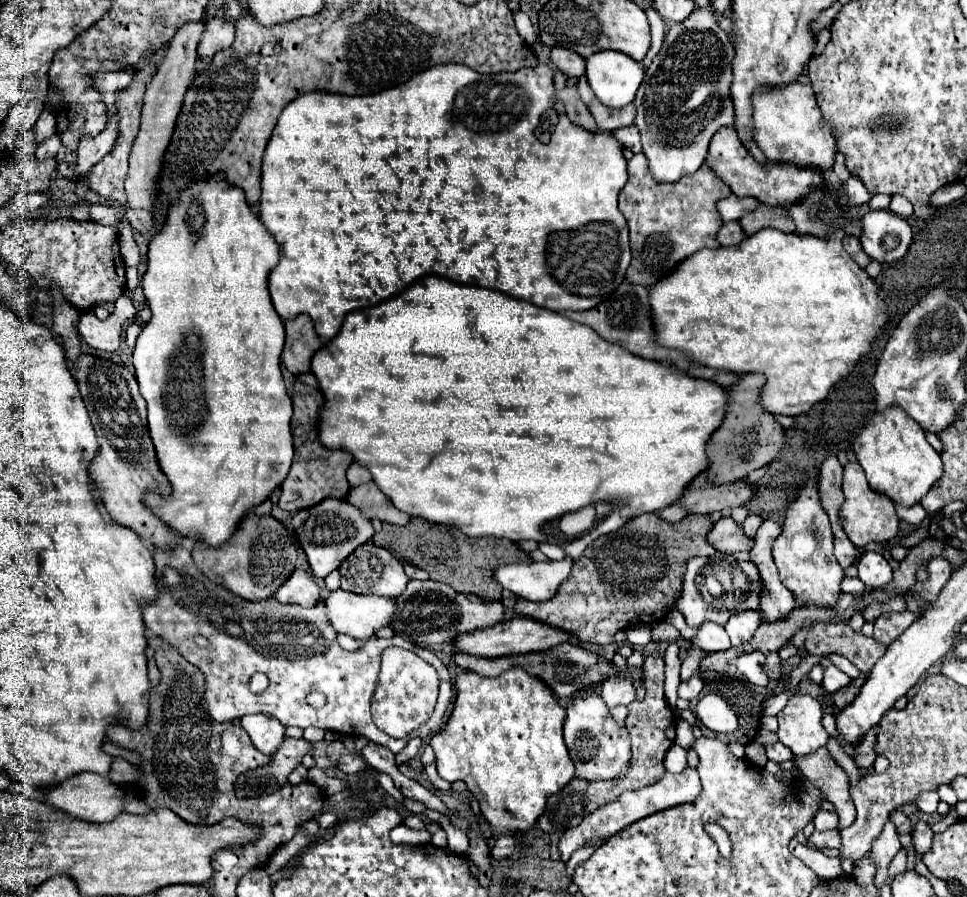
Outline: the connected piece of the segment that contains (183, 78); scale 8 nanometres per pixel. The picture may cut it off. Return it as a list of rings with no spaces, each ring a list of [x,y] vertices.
[[[201,21],[183,25],[183,29],[179,29],[179,33],[175,33],[173,41],[169,43],[169,49],[165,51],[165,57],[159,63],[153,81],[147,85],[143,113],[141,113],[141,129],[129,157],[129,177],[125,187],[127,209],[153,209],[155,181],[161,169],[161,159],[167,149],[167,143],[171,141],[175,119],[179,115],[187,87],[193,81],[197,71],[197,45],[203,37],[203,31],[205,31],[205,25]]]

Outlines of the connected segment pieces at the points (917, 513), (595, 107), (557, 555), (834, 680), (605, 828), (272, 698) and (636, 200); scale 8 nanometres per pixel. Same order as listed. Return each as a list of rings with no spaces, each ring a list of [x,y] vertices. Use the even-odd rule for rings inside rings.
[[[919,503],[913,505],[913,507],[901,507],[901,505],[897,505],[897,515],[903,521],[913,523],[913,525],[921,525],[923,519],[927,519],[927,513],[925,513],[925,509]]]
[[[579,77],[577,89],[579,89],[581,99],[589,107],[589,111],[591,111],[591,115],[597,121],[597,127],[601,131],[613,131],[613,129],[619,129],[619,127],[625,127],[625,125],[631,125],[633,123],[633,119],[635,119],[635,105],[633,103],[629,103],[627,107],[621,107],[621,109],[605,107],[595,97],[595,93],[591,93],[591,87],[587,83],[587,77]]]
[[[541,543],[539,545],[539,549],[551,559],[551,561],[561,561],[561,559],[565,559],[565,553],[563,553],[563,549],[559,547],[559,545],[549,545],[549,543]]]
[[[827,657],[821,659],[821,667],[823,667],[823,683],[821,685],[825,687],[827,693],[835,693],[849,685],[849,677],[843,671],[839,671]]]
[[[687,767],[683,773],[679,775],[673,775],[673,773],[665,773],[655,785],[647,785],[643,789],[637,789],[637,791],[627,791],[623,793],[617,801],[613,803],[607,803],[603,807],[599,807],[597,811],[593,811],[591,815],[587,815],[577,827],[573,829],[567,829],[565,833],[561,833],[559,837],[559,853],[561,853],[561,859],[567,861],[571,857],[573,851],[577,851],[579,847],[583,845],[591,845],[591,843],[597,843],[599,839],[607,839],[615,833],[619,833],[621,829],[625,829],[627,825],[647,817],[647,815],[653,815],[657,811],[663,811],[667,807],[675,807],[675,805],[683,805],[683,803],[691,803],[695,801],[695,797],[699,795],[701,791],[701,781],[699,781],[699,773],[691,767]]]
[[[177,545],[173,551],[161,551],[153,547],[153,557],[155,557],[155,579],[157,579],[157,589],[159,589],[159,599],[155,605],[147,605],[143,607],[143,617],[145,617],[145,625],[147,629],[165,639],[169,645],[173,645],[191,665],[197,665],[197,669],[203,671],[205,675],[205,699],[207,699],[207,709],[209,715],[223,723],[223,721],[235,721],[243,715],[249,713],[265,713],[265,715],[273,715],[277,717],[285,727],[321,727],[325,731],[337,731],[341,735],[353,735],[353,737],[367,737],[369,741],[389,747],[393,753],[399,753],[407,743],[409,737],[405,739],[393,739],[387,737],[387,733],[383,733],[381,729],[377,729],[373,725],[371,719],[371,697],[375,691],[375,685],[379,681],[379,667],[381,667],[381,653],[383,649],[397,645],[403,649],[413,651],[415,655],[419,655],[423,661],[427,661],[429,665],[433,665],[439,673],[439,694],[435,705],[435,713],[433,717],[419,727],[413,737],[427,737],[427,735],[435,735],[441,729],[443,723],[443,715],[451,703],[453,697],[453,685],[451,685],[451,677],[447,667],[443,665],[443,661],[431,653],[429,649],[421,649],[415,643],[403,639],[403,637],[393,637],[393,639],[379,639],[379,637],[371,637],[359,651],[345,651],[339,643],[337,643],[337,631],[333,629],[331,621],[327,621],[327,609],[323,603],[303,609],[299,605],[295,605],[295,613],[293,607],[279,603],[275,597],[269,597],[265,601],[247,601],[247,599],[239,599],[239,595],[227,591],[223,585],[213,583],[209,577],[205,577],[193,563],[191,551],[183,545]],[[235,625],[235,631],[239,635],[229,635],[229,627]],[[201,633],[209,639],[209,647],[197,647],[195,645],[195,635]],[[255,673],[265,673],[269,677],[269,687],[263,693],[253,693],[249,689],[249,681]],[[309,691],[323,691],[327,695],[327,705],[323,709],[313,709],[307,705],[305,697]]]
[[[643,153],[633,155],[629,161],[629,181],[619,193],[619,209],[627,219],[633,251],[633,261],[625,279],[643,287],[653,287],[695,251],[705,247],[717,249],[719,241],[715,241],[715,237],[723,225],[717,201],[729,195],[731,189],[707,165],[675,183],[659,183],[651,177]]]

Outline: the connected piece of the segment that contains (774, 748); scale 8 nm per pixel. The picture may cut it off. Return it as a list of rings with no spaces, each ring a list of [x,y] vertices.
[[[779,741],[777,743],[767,743],[765,751],[767,751],[767,757],[771,761],[775,761],[775,763],[783,763],[783,761],[787,761],[787,759],[793,757],[793,753],[787,747],[783,747]]]

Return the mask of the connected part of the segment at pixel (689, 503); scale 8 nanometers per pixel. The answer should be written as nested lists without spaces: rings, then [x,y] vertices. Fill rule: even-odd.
[[[699,475],[687,487],[679,503],[683,503],[689,513],[713,513],[743,505],[751,497],[753,497],[753,485],[749,483],[749,497],[747,497],[747,481],[735,481],[731,485],[711,485],[707,477]]]

